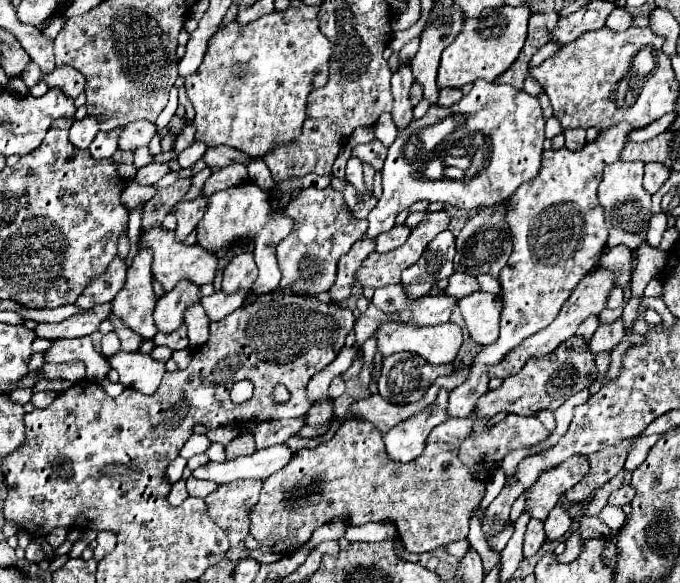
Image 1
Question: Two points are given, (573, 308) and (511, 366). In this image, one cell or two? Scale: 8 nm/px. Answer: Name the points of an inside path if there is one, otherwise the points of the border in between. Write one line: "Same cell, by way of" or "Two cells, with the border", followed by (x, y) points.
Same cell, by way of (566, 319), (512, 360)

